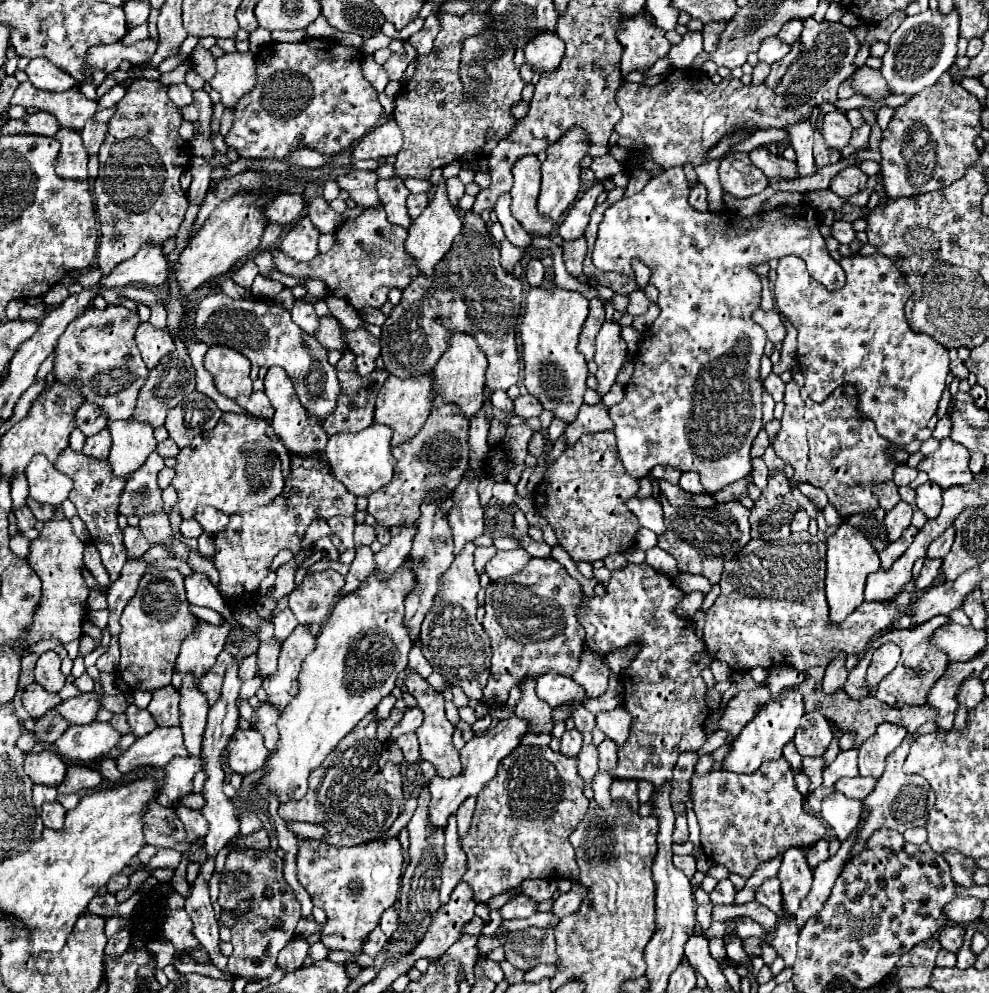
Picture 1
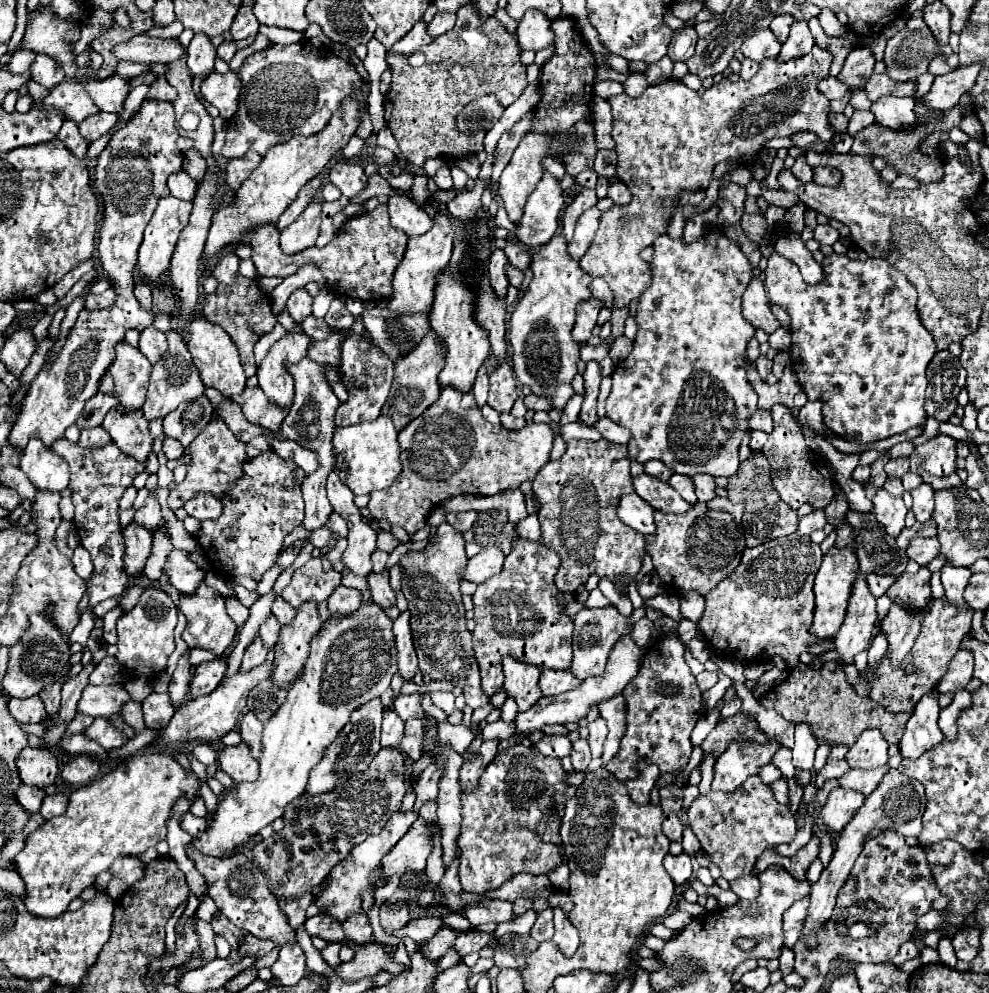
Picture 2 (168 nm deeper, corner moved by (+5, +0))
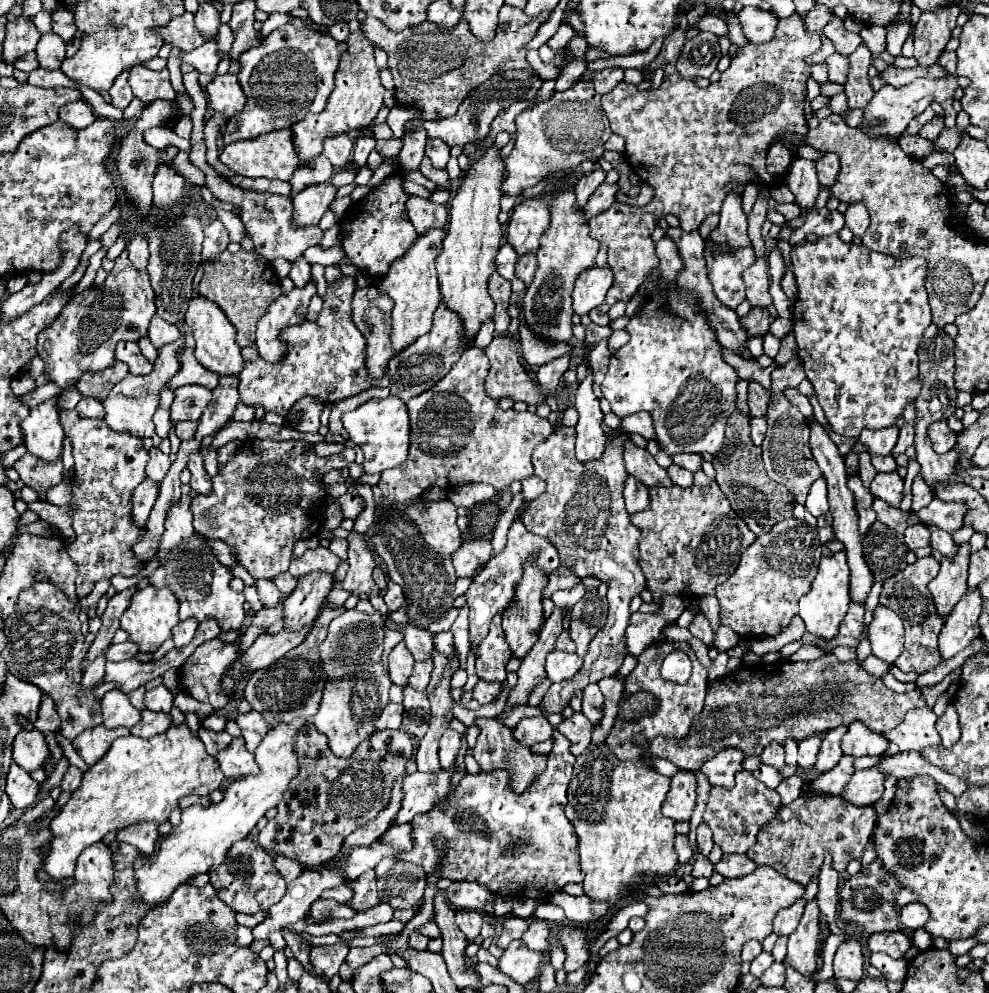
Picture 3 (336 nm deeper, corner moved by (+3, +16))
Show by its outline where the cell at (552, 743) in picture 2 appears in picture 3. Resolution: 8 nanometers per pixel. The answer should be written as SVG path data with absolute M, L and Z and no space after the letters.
M523 718L515 728L515 738L527 746L551 740L555 728L549 724L547 718Z

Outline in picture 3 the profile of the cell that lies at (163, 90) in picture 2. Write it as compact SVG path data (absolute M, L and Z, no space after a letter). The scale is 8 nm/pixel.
M145 66L131 68L129 84L133 88L135 98L139 98L145 104L151 104L153 100L175 100L175 90L169 82L169 70L163 68L159 72L149 70Z

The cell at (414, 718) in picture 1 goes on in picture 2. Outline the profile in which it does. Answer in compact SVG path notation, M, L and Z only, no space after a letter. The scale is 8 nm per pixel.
M409 694L409 696L399 696L395 700L395 712L399 714L401 720L409 720L409 718L425 718L425 710L421 706L421 694Z

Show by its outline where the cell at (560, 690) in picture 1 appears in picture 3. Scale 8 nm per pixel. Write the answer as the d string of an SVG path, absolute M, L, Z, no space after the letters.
M553 650L547 654L545 670L551 682L563 682L563 680L573 678L581 670L581 664L583 664L583 658L579 658L577 654Z

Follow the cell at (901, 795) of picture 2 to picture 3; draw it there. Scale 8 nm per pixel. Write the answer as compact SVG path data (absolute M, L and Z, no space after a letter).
M817 898L805 904L803 918L797 930L789 936L787 958L793 968L797 968L803 976L809 976L817 970L817 958L821 950L821 910Z

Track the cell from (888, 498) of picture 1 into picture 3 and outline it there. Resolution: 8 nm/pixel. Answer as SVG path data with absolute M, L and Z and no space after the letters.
M891 426L891 428L885 428L885 430L877 430L877 432L865 430L865 432L861 432L859 442L867 446L869 454L887 456L887 454L891 454L891 450L895 446L897 436L899 436L899 428L897 426Z

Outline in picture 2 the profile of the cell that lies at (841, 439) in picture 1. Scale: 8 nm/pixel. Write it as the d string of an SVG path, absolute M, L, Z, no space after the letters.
M807 402L807 404L801 408L801 412L799 412L799 422L801 422L803 426L815 428L821 436L825 436L827 426L823 424L821 408L823 408L823 404L819 404L819 402Z

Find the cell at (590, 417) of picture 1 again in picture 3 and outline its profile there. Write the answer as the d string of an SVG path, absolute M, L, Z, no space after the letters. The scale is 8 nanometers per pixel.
M637 412L633 416L621 418L621 430L627 432L627 434L641 434L647 440L653 440L655 438L653 422L651 422L649 412Z

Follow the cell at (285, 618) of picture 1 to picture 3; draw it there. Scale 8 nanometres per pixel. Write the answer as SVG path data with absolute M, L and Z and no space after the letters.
M283 572L281 576L275 576L273 582L275 582L275 586L281 590L281 594L283 594L285 598L287 598L289 592L293 592L293 588L297 586L297 578L293 578L289 572Z

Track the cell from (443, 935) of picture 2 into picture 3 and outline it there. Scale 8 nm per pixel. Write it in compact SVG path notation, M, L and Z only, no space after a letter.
M413 932L413 934L409 936L409 946L415 948L415 950L425 950L429 942L431 942L431 938L425 936L425 934L421 934L421 932Z

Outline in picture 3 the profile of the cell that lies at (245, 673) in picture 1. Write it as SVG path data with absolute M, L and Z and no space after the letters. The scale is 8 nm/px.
M279 602L275 608L261 608L261 610L253 616L251 624L253 624L253 626L261 626L261 628L269 628L271 624L275 624L275 622L281 620L281 618L283 618L283 610L281 610L281 602Z

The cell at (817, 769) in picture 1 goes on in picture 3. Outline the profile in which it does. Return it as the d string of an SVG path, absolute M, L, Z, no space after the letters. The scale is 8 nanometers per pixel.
M789 776L789 778L785 778L775 790L779 792L779 796L781 796L781 802L783 804L791 804L793 800L797 800L797 796L801 796L801 790L803 790L803 780L801 780L801 776Z

